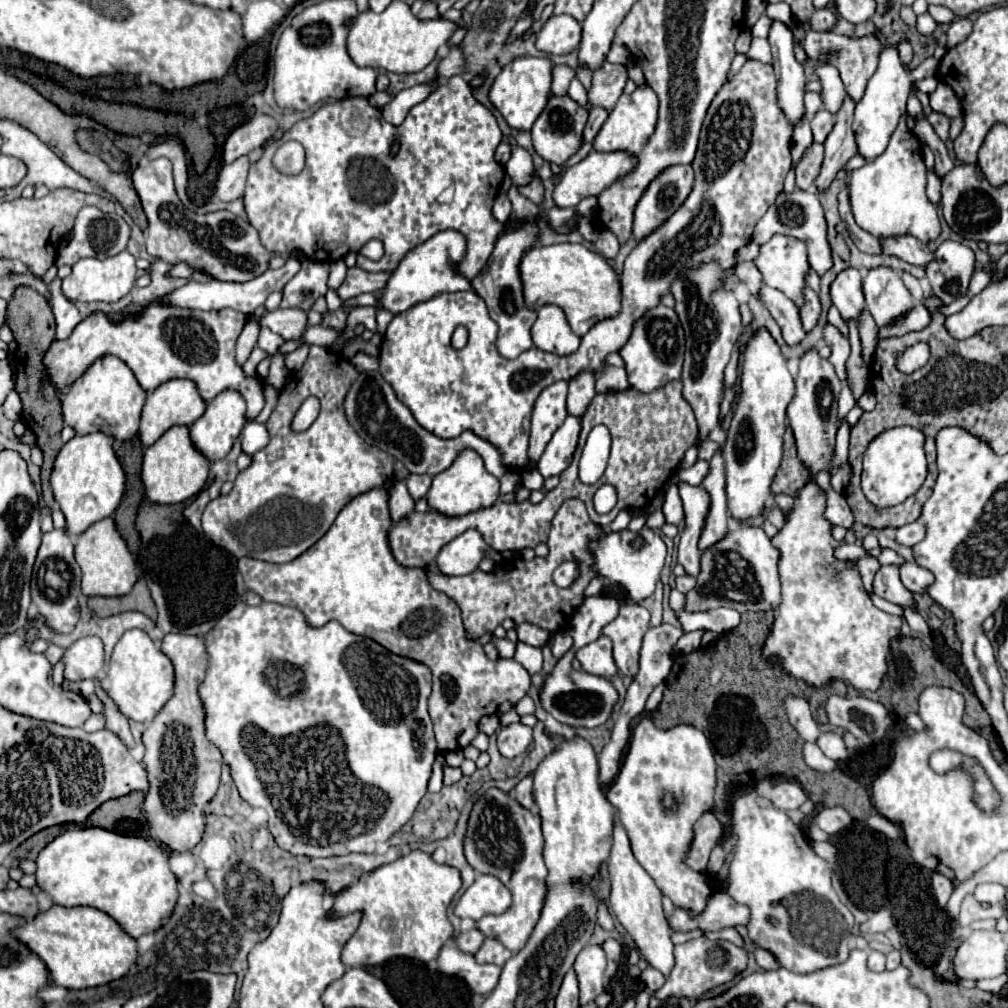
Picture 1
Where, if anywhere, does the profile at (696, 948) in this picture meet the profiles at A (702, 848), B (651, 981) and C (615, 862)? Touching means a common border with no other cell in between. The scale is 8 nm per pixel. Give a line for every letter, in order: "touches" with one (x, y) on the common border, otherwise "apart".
A: apart
B: touches (660, 987)
C: touches (674, 962)

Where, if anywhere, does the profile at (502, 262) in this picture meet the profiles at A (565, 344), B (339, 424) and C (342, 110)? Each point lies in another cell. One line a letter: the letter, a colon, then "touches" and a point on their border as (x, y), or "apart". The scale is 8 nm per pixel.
A: touches (531, 327)
B: apart
C: touches (490, 254)

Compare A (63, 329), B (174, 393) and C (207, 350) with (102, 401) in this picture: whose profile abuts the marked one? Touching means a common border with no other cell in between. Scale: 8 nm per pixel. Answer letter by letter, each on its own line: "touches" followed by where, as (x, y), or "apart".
A: apart
B: touches (141, 413)
C: touches (122, 361)

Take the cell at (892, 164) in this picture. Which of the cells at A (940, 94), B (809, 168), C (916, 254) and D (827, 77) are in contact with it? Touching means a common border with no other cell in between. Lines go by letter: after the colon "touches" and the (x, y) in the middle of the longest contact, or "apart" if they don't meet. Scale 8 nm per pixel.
A: apart
B: apart
C: touches (906, 235)
D: apart

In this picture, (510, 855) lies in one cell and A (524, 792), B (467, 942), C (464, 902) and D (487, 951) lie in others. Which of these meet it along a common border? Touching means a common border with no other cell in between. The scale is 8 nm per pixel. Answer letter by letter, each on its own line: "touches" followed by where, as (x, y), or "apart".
A: touches (522, 804)
B: touches (480, 930)
C: touches (506, 887)
D: touches (501, 943)

